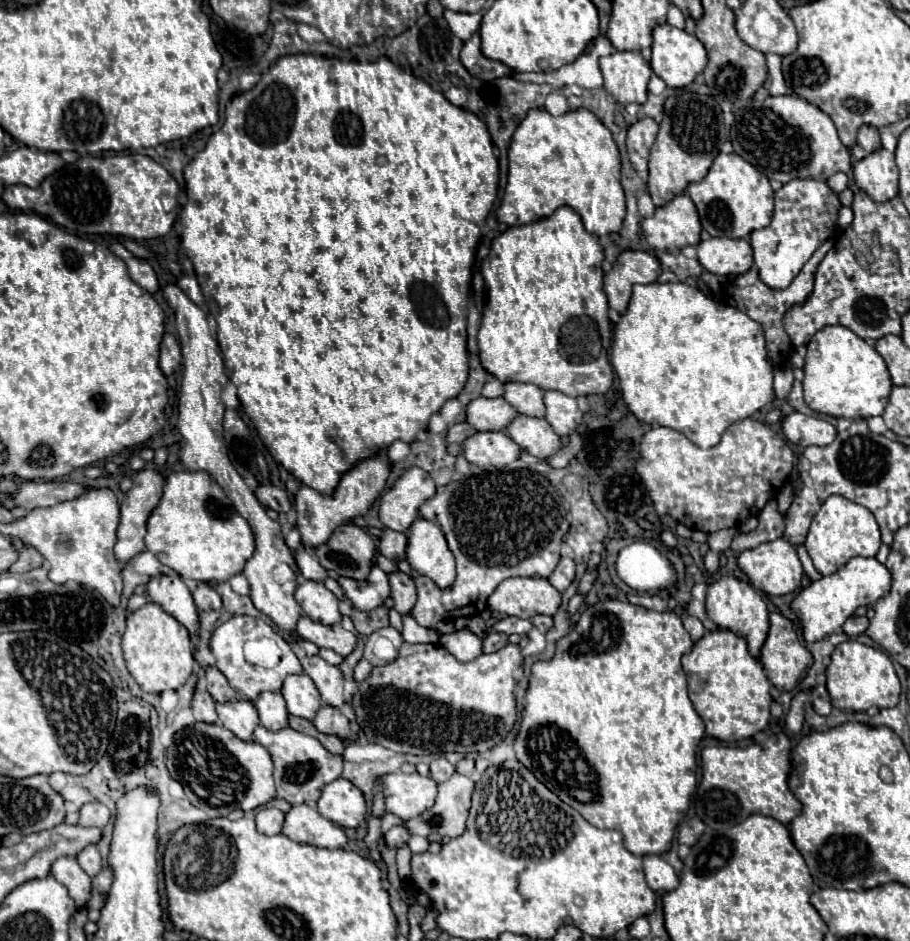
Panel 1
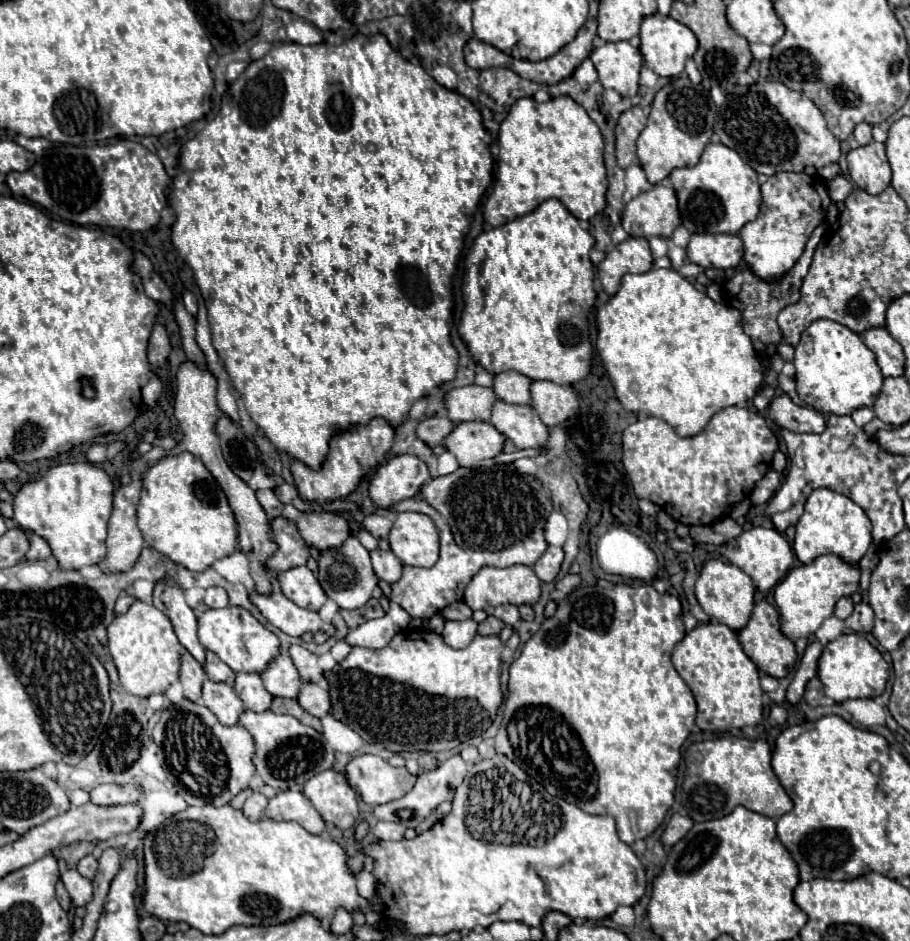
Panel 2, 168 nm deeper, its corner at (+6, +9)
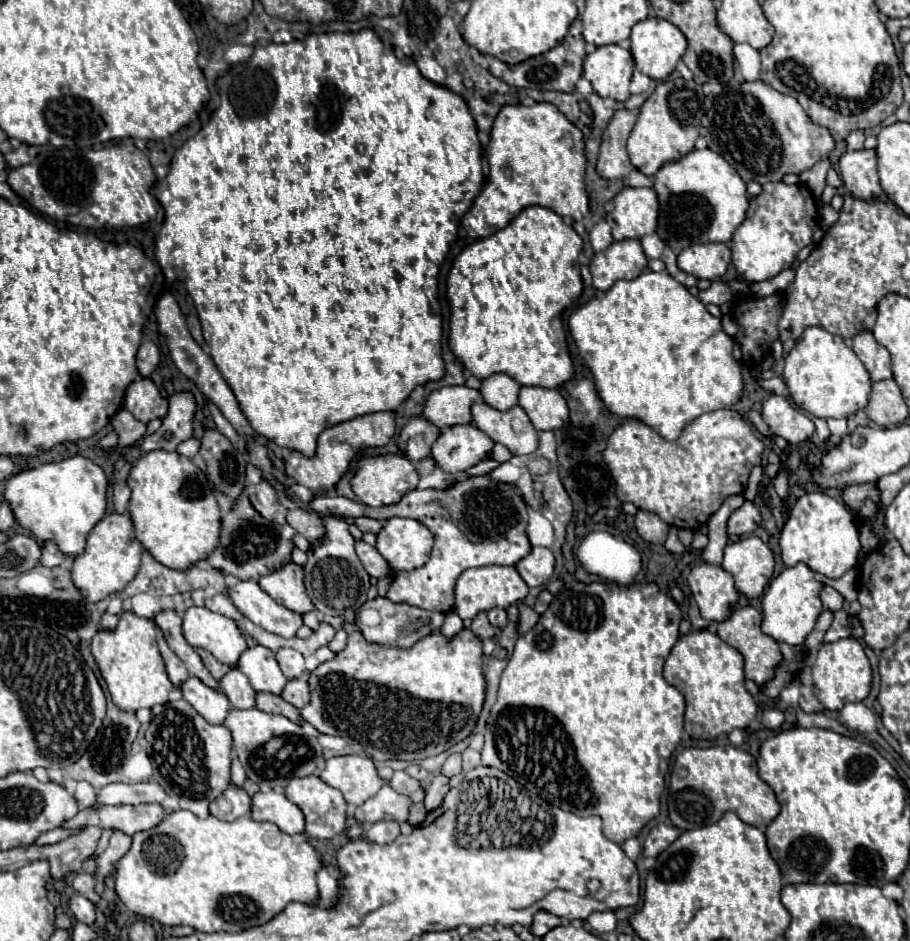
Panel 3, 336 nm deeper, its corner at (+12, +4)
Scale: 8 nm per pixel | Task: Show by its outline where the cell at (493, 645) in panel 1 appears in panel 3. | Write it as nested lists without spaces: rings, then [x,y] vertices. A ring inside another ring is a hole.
[[[480,612],[480,614],[472,620],[470,630],[472,630],[474,636],[478,636],[480,640],[484,640],[484,638],[494,638],[494,636],[496,636],[494,626],[490,626],[490,620],[486,618],[486,612]]]

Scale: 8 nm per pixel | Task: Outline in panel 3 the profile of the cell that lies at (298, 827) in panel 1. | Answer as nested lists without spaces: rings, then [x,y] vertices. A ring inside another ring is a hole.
[[[272,790],[252,796],[252,818],[258,822],[272,822],[286,834],[302,834],[306,828],[302,810],[298,810],[284,794]]]

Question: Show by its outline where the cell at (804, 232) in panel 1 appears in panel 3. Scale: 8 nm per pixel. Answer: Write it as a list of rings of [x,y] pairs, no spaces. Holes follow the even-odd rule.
[[[766,182],[762,194],[750,200],[746,220],[732,236],[732,262],[746,282],[760,282],[776,276],[792,266],[796,254],[812,242],[812,234],[818,228],[818,206],[810,190],[802,184]]]

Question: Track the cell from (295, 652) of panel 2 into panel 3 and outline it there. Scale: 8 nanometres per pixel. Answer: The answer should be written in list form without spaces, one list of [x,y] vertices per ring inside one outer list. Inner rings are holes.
[[[280,648],[276,652],[276,660],[286,678],[304,678],[308,672],[304,666],[304,656],[292,648]]]

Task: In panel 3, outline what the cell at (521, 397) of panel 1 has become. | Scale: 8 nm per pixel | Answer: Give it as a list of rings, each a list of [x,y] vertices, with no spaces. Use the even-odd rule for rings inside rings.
[[[492,374],[490,378],[482,380],[480,392],[484,396],[484,402],[490,404],[492,408],[510,410],[518,404],[520,384],[506,374]]]

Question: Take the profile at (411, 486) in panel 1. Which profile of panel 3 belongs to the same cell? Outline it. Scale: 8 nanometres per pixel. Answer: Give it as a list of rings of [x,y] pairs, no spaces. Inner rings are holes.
[[[398,454],[372,456],[360,460],[358,470],[352,478],[352,490],[358,496],[358,500],[368,506],[390,506],[390,504],[398,504],[406,492],[414,490],[418,486],[418,480],[420,476],[414,464],[406,456],[398,456]]]

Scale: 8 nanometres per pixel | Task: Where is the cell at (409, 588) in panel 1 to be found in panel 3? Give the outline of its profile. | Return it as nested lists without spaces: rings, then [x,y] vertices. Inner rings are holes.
[[[362,540],[356,542],[356,554],[358,554],[364,570],[366,570],[370,576],[374,576],[374,578],[380,580],[380,578],[386,578],[386,576],[392,574],[390,564],[380,556],[380,552],[378,552],[376,548],[368,546],[366,542],[362,542]]]

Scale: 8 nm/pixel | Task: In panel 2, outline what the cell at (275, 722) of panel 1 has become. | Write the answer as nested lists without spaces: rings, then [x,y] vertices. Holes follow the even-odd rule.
[[[236,673],[234,689],[246,709],[252,709],[252,711],[270,709],[272,695],[264,689],[264,683],[258,673]]]

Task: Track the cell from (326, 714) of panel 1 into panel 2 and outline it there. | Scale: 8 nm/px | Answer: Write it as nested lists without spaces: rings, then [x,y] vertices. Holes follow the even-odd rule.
[[[302,683],[300,691],[298,691],[298,703],[314,717],[326,717],[330,713],[330,697],[328,691],[324,691],[320,685],[316,683]]]

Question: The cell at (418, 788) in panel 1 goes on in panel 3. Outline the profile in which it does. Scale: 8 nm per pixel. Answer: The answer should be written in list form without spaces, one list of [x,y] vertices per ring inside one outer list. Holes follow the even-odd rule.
[[[336,756],[326,760],[322,780],[340,790],[350,806],[360,806],[388,782],[378,776],[374,762],[366,756]]]

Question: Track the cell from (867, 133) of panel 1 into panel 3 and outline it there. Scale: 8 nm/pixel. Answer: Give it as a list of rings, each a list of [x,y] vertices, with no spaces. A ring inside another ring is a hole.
[[[860,130],[850,132],[846,138],[846,144],[848,144],[848,150],[862,150],[864,148],[864,132],[860,132]]]

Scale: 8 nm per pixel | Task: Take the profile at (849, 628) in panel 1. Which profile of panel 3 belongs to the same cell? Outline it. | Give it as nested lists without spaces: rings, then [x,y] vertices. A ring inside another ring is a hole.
[[[824,586],[820,592],[820,598],[822,598],[824,608],[830,612],[838,612],[844,608],[844,598],[832,586]]]

